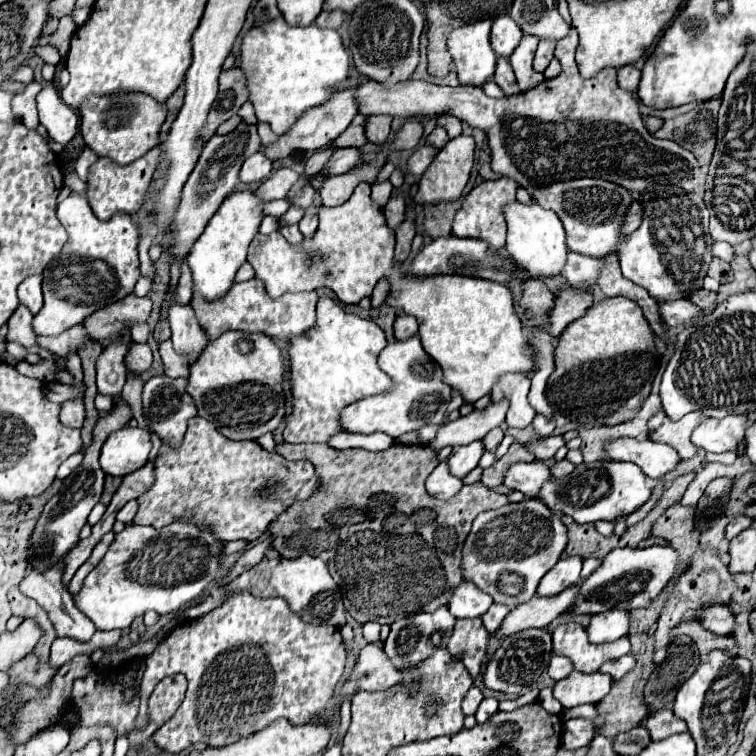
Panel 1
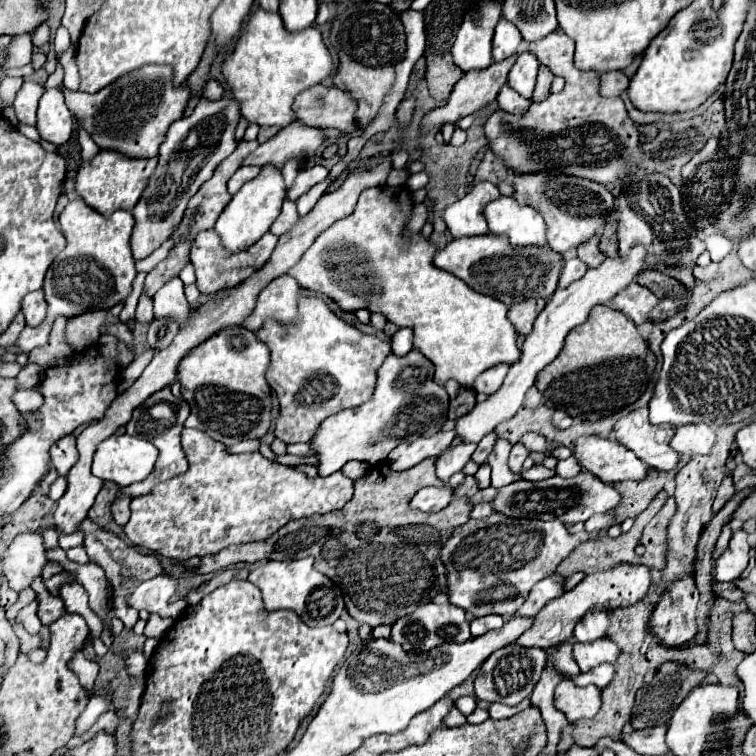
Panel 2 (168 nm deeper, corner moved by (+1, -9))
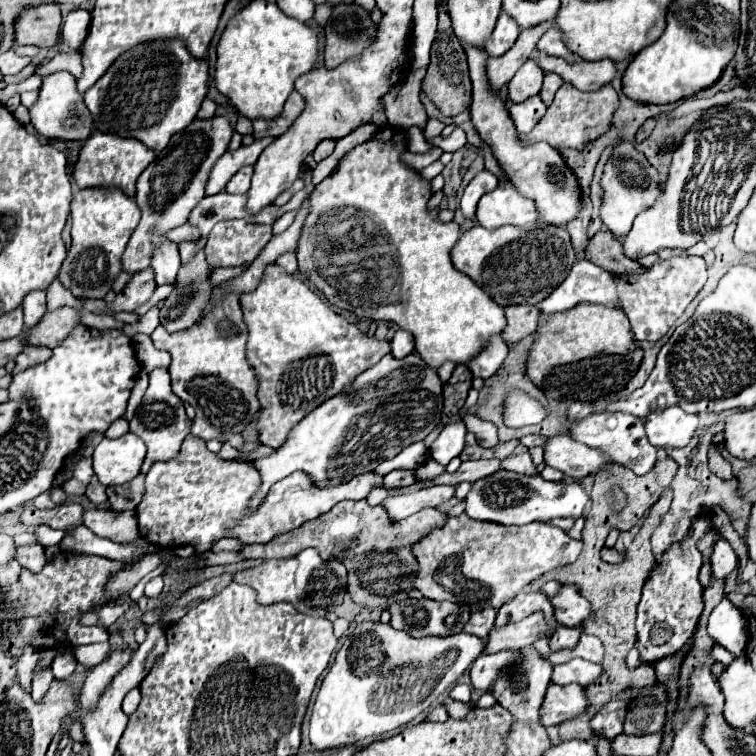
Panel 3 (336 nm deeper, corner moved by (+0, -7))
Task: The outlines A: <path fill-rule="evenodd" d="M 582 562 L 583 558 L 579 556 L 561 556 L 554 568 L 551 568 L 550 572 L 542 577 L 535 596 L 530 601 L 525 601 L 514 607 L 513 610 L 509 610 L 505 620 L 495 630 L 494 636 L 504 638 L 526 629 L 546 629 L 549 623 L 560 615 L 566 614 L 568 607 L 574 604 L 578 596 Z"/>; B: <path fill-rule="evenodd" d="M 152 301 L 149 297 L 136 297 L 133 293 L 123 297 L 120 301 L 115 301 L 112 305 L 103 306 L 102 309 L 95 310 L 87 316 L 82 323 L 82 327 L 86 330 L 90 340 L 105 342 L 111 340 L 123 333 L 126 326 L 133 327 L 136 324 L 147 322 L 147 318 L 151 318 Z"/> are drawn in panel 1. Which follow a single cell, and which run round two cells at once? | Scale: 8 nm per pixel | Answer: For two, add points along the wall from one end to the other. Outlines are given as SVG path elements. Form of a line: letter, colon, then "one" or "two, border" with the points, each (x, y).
A: two, border (577, 584), (571, 584), (561, 592), (551, 596), (536, 594)
B: one

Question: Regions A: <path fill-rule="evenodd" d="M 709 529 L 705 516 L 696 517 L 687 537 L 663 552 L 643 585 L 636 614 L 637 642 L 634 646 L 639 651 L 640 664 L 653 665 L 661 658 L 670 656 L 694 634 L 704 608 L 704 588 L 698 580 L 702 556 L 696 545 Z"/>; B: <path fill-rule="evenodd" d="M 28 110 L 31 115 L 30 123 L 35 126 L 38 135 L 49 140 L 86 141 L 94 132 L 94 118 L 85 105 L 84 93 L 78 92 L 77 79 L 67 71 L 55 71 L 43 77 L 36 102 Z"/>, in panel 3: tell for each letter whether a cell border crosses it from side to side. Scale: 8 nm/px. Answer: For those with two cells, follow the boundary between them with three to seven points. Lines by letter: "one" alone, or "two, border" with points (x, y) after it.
A: one
B: one

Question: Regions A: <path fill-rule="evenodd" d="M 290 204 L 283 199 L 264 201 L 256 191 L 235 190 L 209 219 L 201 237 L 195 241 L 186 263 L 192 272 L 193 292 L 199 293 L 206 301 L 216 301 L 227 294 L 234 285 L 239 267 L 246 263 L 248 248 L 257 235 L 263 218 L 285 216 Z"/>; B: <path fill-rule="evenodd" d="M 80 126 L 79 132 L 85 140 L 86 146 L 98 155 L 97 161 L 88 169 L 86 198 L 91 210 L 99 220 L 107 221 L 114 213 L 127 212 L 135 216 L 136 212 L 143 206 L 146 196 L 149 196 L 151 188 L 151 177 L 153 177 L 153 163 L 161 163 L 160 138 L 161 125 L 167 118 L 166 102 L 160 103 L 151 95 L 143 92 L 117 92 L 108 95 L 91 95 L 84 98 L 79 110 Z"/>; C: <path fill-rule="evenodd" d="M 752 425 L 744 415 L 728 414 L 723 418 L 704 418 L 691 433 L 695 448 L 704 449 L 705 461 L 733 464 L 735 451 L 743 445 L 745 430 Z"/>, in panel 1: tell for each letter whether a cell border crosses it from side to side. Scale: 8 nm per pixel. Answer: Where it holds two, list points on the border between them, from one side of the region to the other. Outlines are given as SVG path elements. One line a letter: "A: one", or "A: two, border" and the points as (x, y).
A: one
B: two, border (156, 147), (153, 146), (135, 160), (123, 165), (107, 156), (98, 158)
C: two, border (734, 451), (732, 449), (721, 453), (706, 452)

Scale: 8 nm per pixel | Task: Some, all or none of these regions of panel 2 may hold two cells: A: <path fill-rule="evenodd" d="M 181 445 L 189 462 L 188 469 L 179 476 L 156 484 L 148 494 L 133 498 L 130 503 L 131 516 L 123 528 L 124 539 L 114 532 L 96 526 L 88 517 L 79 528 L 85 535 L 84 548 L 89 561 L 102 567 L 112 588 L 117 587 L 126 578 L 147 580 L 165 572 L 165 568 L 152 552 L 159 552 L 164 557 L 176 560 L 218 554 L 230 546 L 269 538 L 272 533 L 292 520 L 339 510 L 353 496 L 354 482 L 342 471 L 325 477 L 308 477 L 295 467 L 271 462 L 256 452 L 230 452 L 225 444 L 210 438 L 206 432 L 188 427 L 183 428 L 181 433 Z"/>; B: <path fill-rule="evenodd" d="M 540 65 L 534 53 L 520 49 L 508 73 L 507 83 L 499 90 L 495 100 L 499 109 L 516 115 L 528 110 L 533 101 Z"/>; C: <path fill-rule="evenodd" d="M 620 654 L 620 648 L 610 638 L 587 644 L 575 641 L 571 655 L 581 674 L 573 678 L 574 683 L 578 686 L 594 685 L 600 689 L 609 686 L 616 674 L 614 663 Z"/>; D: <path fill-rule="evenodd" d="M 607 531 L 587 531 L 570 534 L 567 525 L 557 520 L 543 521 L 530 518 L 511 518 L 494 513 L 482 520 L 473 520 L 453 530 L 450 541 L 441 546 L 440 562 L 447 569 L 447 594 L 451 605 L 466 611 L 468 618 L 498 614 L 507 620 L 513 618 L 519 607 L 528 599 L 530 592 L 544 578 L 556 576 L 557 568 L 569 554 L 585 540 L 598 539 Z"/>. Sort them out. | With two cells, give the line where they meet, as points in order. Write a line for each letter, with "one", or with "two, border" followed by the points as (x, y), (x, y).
A: two, border (124, 539), (145, 551), (151, 552)
B: two, border (507, 82), (524, 97), (532, 99)
C: two, border (613, 664), (605, 662), (581, 673)
D: one

